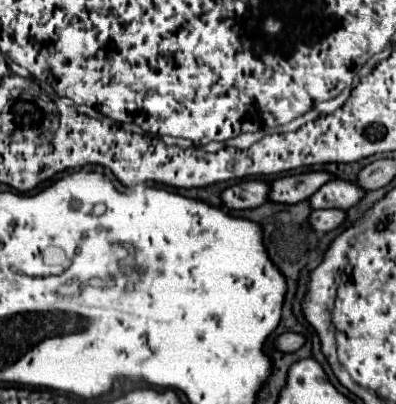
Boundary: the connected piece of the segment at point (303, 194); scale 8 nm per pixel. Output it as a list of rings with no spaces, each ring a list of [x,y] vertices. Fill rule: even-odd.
[[[310,171],[310,173],[280,177],[270,183],[268,201],[284,203],[284,205],[294,205],[294,203],[306,201],[316,189],[320,189],[324,183],[328,183],[332,179],[334,177],[324,171],[318,171],[318,173]]]

